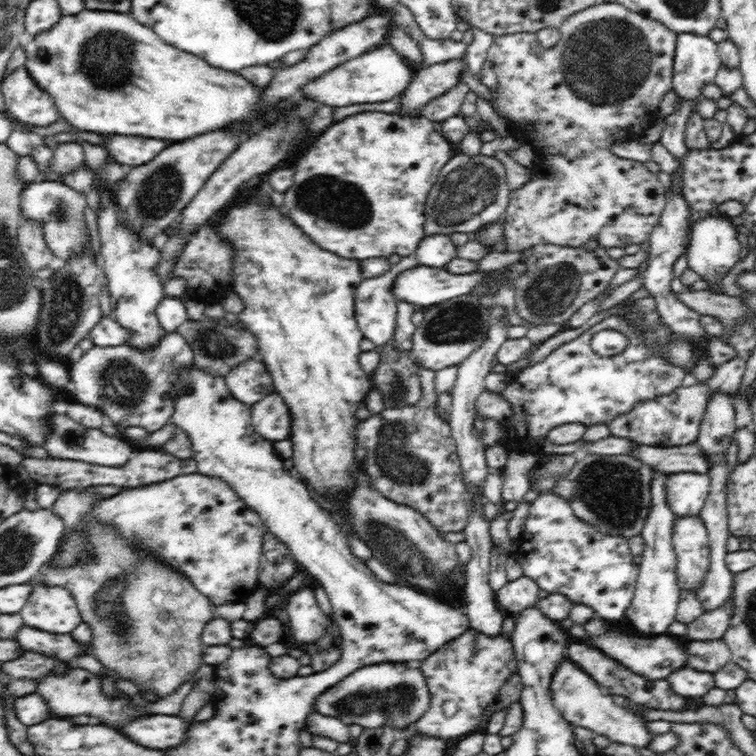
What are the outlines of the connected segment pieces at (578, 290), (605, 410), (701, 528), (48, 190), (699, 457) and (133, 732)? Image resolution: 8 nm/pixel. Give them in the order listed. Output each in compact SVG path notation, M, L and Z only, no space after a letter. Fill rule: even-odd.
M556 244L531 247L527 252L528 258L523 261L526 263L526 272L513 285L516 314L530 327L568 324L572 315L584 304L607 290L620 270L618 260L610 258L607 251L598 247L588 252L583 247Z
M622 315L594 324L578 338L553 350L544 360L508 378L509 384L501 393L512 407L512 416L502 420L505 432L503 446L507 449L520 447L538 452L537 440L561 424L580 423L584 426L610 424L618 415L627 413L636 403L672 394L682 387L685 370L670 364L653 352L661 345L666 324L662 319L636 325ZM614 330L626 335L628 346L624 352L602 358L591 347L591 338L597 332Z
M681 516L674 522L672 546L676 553L676 577L678 590L691 590L695 594L701 587L704 575L708 572L710 562L709 536L706 526L699 516Z
M37 179L24 187L20 202L24 220L37 220L41 224L48 249L62 263L68 263L71 259L80 257L85 251L89 252L90 238L84 221L84 212L88 203L84 194L59 181Z
M696 442L675 447L651 447L636 445L632 457L648 464L652 470L662 474L697 472L704 474L709 469L709 460Z
M148 714L146 718L138 718L118 726L118 730L144 748L164 750L174 744L186 742L192 724L194 723L186 723L178 715Z

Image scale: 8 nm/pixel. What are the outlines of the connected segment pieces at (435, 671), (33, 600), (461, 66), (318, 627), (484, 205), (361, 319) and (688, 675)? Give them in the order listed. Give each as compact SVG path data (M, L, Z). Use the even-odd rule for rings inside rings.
M470 628L422 660L420 670L430 691L430 708L412 727L412 733L455 741L473 733L486 720L483 716L485 708L495 699L506 680L517 672L517 660L511 639L506 638L503 632L490 638ZM445 700L454 702L455 714L444 714L442 704Z
M37 581L33 582L32 592L27 596L19 613L25 625L54 634L71 634L72 630L80 622L83 622L74 597L69 590L61 586L44 586Z
M460 57L417 69L409 87L401 93L399 102L402 116L418 117L420 109L426 106L428 101L442 96L460 82L466 68L464 57Z
M300 588L290 593L284 608L290 619L289 634L298 643L316 643L329 627L325 612L319 607L314 591Z
M462 153L452 156L438 174L436 186L428 192L425 204L427 219L423 228L425 236L454 232L474 234L488 223L503 222L510 191L506 169L496 157Z
M416 254L402 257L400 263L391 266L390 271L377 278L365 279L356 290L355 316L358 320L359 331L363 338L372 340L376 346L381 347L393 338L394 330L397 324L397 298L394 296L394 280L410 268L419 266Z
M692 668L676 670L667 676L672 690L685 698L700 698L714 688L714 678L708 672L696 672Z

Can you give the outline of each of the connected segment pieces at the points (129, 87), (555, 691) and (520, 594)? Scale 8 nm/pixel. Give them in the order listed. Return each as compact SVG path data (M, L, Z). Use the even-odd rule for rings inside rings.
M86 9L78 14L62 15L56 26L36 35L24 49L30 78L54 98L62 119L80 131L182 142L234 124L264 126L276 122L294 106L294 102L284 100L276 108L262 108L260 87L237 72L214 68L205 60L167 44L152 28L128 14ZM90 72L94 72L94 78L86 78Z
M566 658L558 663L553 670L550 690L554 708L560 711L564 719L576 726L581 726L592 731L596 736L602 735L612 742L629 744L636 748L647 748L656 735L648 733L646 723L642 718L630 713L621 705L612 701L612 695L604 691L602 687L572 659Z
M524 574L512 582L508 581L495 591L497 604L500 608L515 616L526 608L532 608L542 595L543 592L539 586Z

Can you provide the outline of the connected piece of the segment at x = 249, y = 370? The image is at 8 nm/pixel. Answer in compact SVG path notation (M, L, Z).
M259 358L241 362L226 374L225 380L230 395L250 405L275 392L272 378Z

